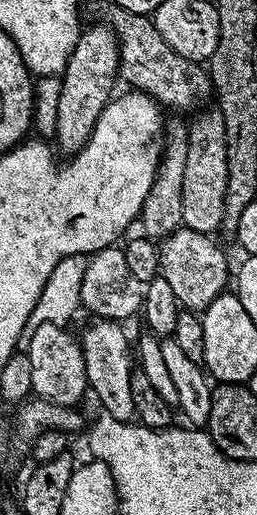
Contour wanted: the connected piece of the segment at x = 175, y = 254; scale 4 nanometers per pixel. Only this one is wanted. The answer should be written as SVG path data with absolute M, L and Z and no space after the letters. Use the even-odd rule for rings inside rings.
M182 225L170 238L158 243L160 275L173 287L173 296L177 296L179 305L184 311L202 312L209 304L213 304L213 300L217 300L219 294L228 289L227 254L214 242L215 240L210 234L193 232L187 226Z

